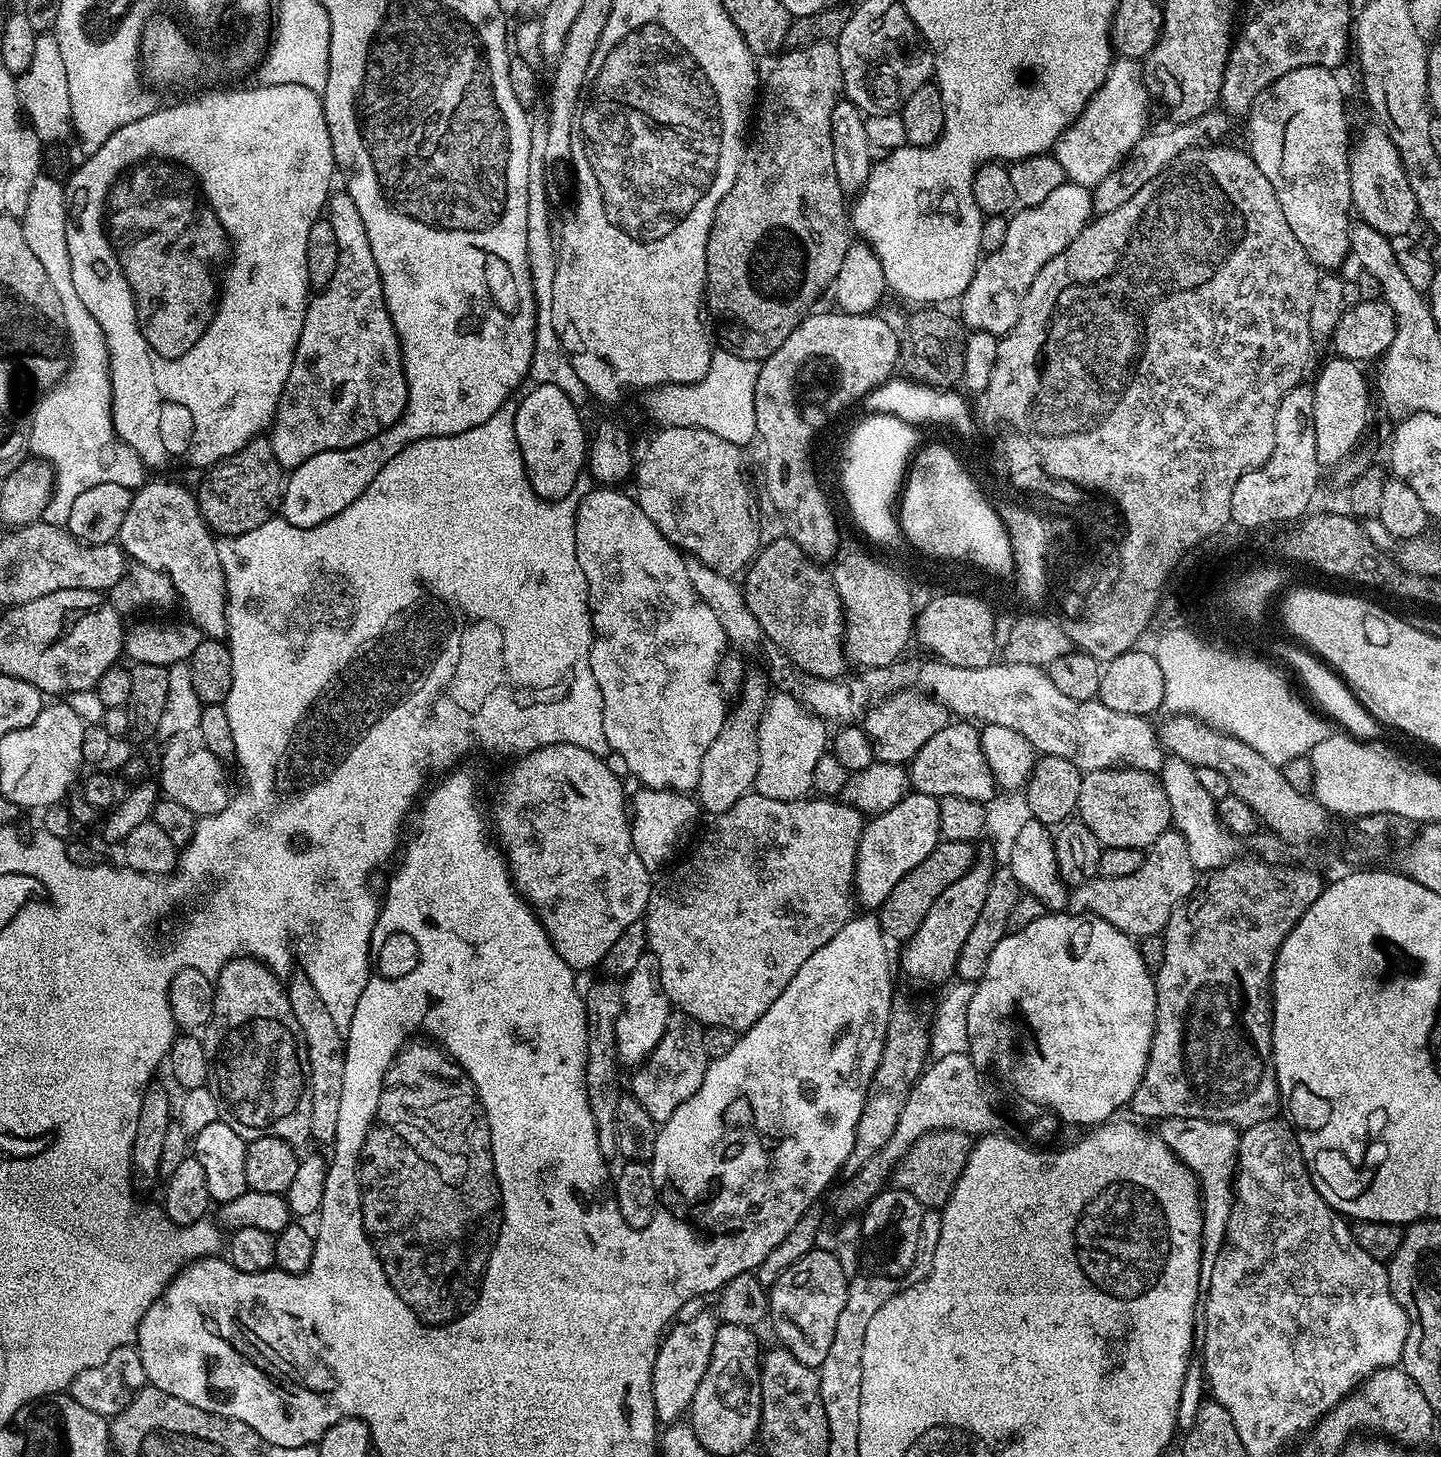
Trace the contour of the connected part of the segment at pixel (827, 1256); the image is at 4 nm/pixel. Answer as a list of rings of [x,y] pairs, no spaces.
[[[817,1246],[808,1252],[778,1278],[776,1284],[771,1285],[770,1295],[768,1297],[768,1310],[772,1328],[776,1331],[779,1343],[798,1362],[806,1366],[819,1369],[822,1362],[826,1362],[826,1353],[830,1350],[830,1342],[834,1342],[834,1326],[838,1326],[838,1314],[842,1314],[842,1306],[846,1306],[846,1294],[848,1293],[848,1282],[850,1277],[844,1273],[840,1265],[840,1259],[836,1256],[835,1251],[823,1252],[823,1247]]]

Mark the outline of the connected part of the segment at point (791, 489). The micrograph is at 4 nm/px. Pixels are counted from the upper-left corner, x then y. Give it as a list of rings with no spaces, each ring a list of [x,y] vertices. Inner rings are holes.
[[[839,310],[820,311],[808,315],[782,346],[760,364],[758,382],[754,386],[754,414],[759,443],[764,443],[764,488],[768,491],[769,502],[784,519],[783,531],[789,540],[802,546],[805,556],[817,562],[828,562],[824,560],[831,561],[841,551],[840,528],[836,525],[836,512],[812,465],[812,439],[847,408],[859,405],[868,392],[886,383],[897,371],[900,336],[880,314],[862,316]]]

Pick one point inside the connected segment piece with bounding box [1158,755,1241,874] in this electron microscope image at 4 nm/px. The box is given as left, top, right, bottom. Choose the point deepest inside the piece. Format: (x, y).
(1194, 814)

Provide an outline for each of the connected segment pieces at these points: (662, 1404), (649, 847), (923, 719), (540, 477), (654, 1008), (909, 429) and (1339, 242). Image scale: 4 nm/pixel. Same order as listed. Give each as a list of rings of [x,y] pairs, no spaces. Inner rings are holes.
[[[706,1310],[691,1322],[673,1323],[665,1331],[660,1341],[652,1375],[654,1410],[661,1425],[677,1423],[683,1417],[680,1415],[683,1412],[685,1415],[691,1409],[694,1390],[698,1390],[698,1382],[702,1382],[702,1374],[706,1374],[706,1366],[710,1366],[710,1350],[714,1350],[717,1327],[717,1317]]]
[[[645,788],[633,795],[632,802],[631,841],[638,858],[647,868],[654,870],[656,866],[666,863],[687,842],[698,822],[699,803],[687,793]]]
[[[911,691],[894,692],[875,708],[869,708],[862,720],[864,733],[872,740],[876,760],[881,764],[907,765],[950,722],[950,713],[944,705],[931,698],[915,700]]]
[[[536,384],[525,394],[519,397],[516,405],[517,421],[533,420],[536,424],[549,424],[556,428],[556,453],[540,452],[536,460],[529,459],[526,467],[528,479],[532,481],[532,489],[537,492],[544,500],[563,500],[571,497],[572,491],[576,488],[576,483],[580,480],[580,471],[583,473],[586,468],[586,440],[584,444],[584,424],[580,421],[580,412],[576,409],[576,404],[567,396],[565,389],[558,384]]]
[[[646,951],[638,958],[638,966],[622,984],[624,990],[624,1009],[616,1023],[616,1045],[621,1065],[639,1066],[658,1046],[668,1025],[670,1005],[668,995],[662,990],[658,958],[653,952]]]
[[[871,412],[851,428],[842,448],[840,490],[853,522],[882,548],[902,551],[908,543],[900,529],[898,503],[911,459],[918,448],[917,429],[888,413]]]
[[[1302,66],[1298,70],[1290,70],[1290,74],[1278,78],[1266,90],[1262,90],[1262,94],[1258,94],[1252,111],[1246,117],[1246,123],[1248,123],[1247,151],[1250,153],[1252,161],[1258,166],[1258,170],[1262,170],[1262,174],[1266,174],[1270,186],[1274,186],[1274,194],[1278,194],[1278,206],[1282,206],[1282,214],[1286,214],[1286,222],[1290,225],[1290,230],[1294,230],[1294,238],[1298,238],[1298,242],[1302,242],[1306,254],[1310,254],[1310,258],[1320,270],[1339,269],[1336,267],[1344,259],[1347,261],[1352,251],[1353,221],[1348,220],[1348,212],[1350,214],[1353,211],[1351,170],[1349,168],[1348,116],[1344,113],[1344,92],[1340,89],[1339,82],[1336,81],[1336,75],[1337,73],[1333,69],[1322,66]]]

